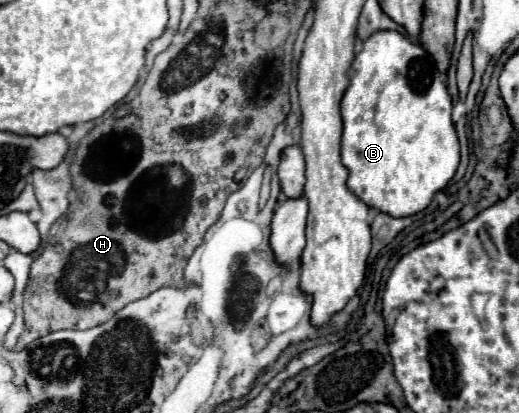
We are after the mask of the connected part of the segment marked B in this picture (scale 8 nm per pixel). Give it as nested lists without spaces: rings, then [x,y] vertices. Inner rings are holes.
[[[382,30],[372,34],[368,40],[364,40],[362,44],[362,52],[356,54],[352,68],[350,68],[350,86],[342,98],[342,120],[344,120],[344,134],[342,134],[342,164],[348,168],[348,188],[366,204],[372,206],[392,218],[404,218],[404,216],[412,216],[416,212],[422,212],[424,208],[430,206],[432,198],[436,192],[440,192],[442,188],[446,188],[446,184],[452,180],[452,176],[456,174],[456,168],[460,164],[460,144],[458,144],[458,136],[450,118],[452,112],[452,102],[450,102],[450,94],[446,90],[444,84],[444,76],[438,72],[432,56],[428,56],[428,52],[424,52],[424,48],[420,44],[414,44],[410,38],[402,36],[400,32],[392,32],[392,30]]]

